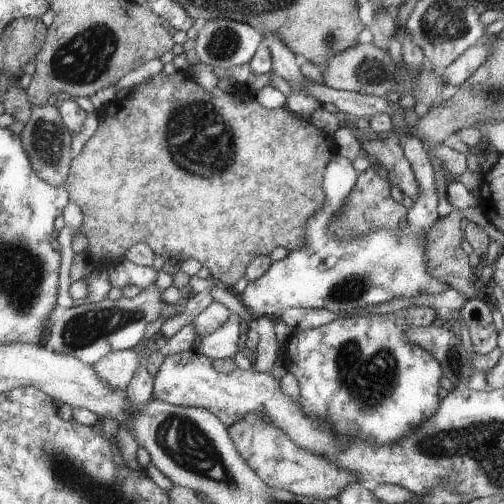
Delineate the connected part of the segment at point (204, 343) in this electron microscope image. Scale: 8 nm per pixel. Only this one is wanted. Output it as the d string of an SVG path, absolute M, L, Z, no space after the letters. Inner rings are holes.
M229 314L219 328L202 338L197 350L211 360L225 358L233 360L237 352L240 321L237 314Z

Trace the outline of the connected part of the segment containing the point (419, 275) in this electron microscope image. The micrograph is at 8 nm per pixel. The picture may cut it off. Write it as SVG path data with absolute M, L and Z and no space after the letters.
M397 92L385 94L387 104L395 108L395 116L391 116L392 130L395 130L395 138L403 146L404 157L417 182L417 196L405 212L405 226L399 230L377 228L375 232L347 241L337 240L335 234L327 234L329 218L341 212L347 202L347 194L351 192L359 174L351 166L351 161L334 154L324 172L325 204L321 212L315 212L307 220L305 240L301 246L289 251L282 260L272 262L263 276L248 282L241 292L240 304L249 311L252 318L267 316L277 319L279 312L285 308L322 309L346 315L353 310L389 302L394 298L416 297L422 293L434 295L448 289L443 280L431 276L425 268L425 230L429 230L429 226L437 220L435 178L422 145L414 139L399 139L401 132L403 136L411 132L407 128L419 118L416 107L414 110L401 108L397 104L399 98Z

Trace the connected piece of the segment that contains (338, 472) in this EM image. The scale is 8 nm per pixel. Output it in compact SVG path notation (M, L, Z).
M249 412L245 418L227 426L227 430L241 459L269 487L322 501L337 496L347 484L357 482L353 472L337 468L331 460L325 460L323 456L317 456L293 444L279 428L271 424L267 416Z

